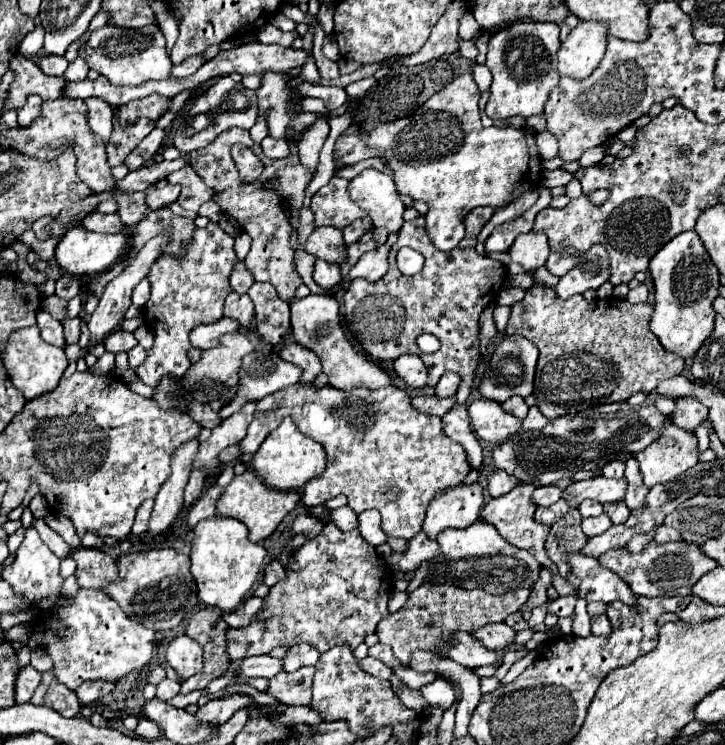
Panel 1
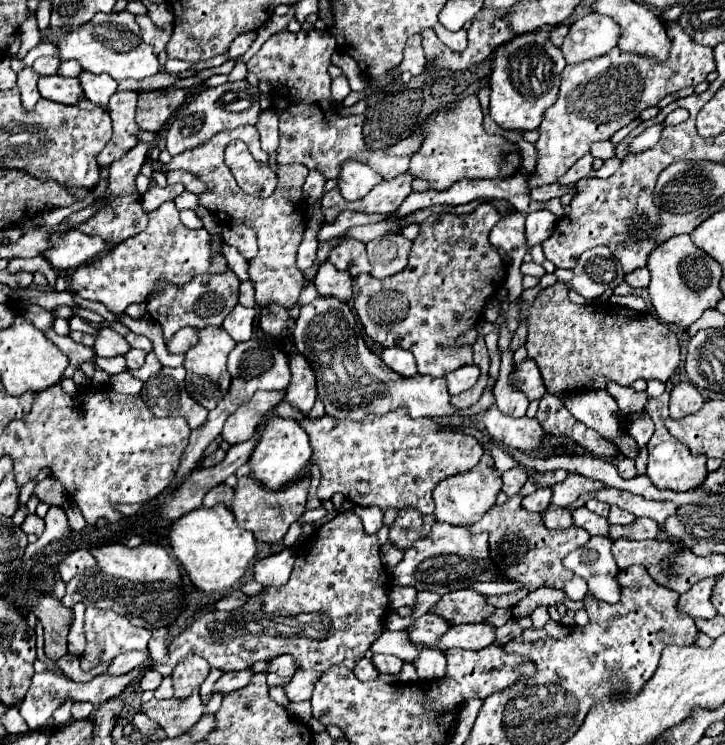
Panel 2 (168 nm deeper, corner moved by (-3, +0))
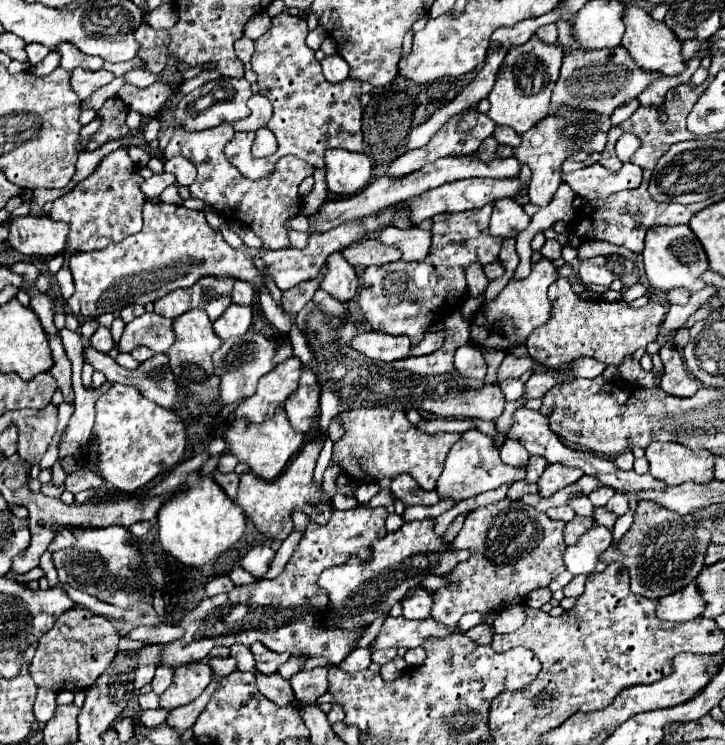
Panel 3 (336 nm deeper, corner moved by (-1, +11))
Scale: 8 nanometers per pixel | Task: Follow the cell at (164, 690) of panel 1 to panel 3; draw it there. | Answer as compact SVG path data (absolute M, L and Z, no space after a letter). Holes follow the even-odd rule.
M158 667L158 669L156 669L156 675L154 675L154 679L152 679L152 689L154 689L154 693L162 695L162 693L170 687L170 681L172 681L172 671L166 669L166 667Z

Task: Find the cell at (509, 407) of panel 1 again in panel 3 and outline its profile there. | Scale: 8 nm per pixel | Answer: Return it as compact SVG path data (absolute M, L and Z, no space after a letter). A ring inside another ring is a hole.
M506 379L500 383L506 401L518 401L524 397L524 383L520 379Z

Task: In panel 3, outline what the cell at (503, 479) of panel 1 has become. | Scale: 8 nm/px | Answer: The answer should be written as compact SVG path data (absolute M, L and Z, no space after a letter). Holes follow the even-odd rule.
M506 439L502 443L500 455L502 455L502 461L506 465L512 465L512 467L524 467L524 465L528 465L528 457L530 457L526 453L526 449L518 441L514 441L514 439Z

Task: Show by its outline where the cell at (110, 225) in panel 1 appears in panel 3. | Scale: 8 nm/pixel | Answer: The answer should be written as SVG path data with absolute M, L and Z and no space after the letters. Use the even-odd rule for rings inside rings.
M126 147L112 151L100 161L96 171L80 181L70 193L54 201L50 211L52 221L64 221L70 225L68 247L74 251L94 251L104 249L108 243L122 241L128 235L134 235L142 229L142 203L144 193L140 193L140 177L134 161L128 155Z

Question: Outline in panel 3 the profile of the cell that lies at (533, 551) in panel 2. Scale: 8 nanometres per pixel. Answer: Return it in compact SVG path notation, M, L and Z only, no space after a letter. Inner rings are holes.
M502 499L474 509L454 539L454 549L470 549L472 555L450 573L452 585L432 593L432 619L444 625L458 625L458 619L468 611L498 613L524 603L534 589L548 587L566 569L562 561L562 549L566 549L564 527L564 521L554 521L522 501Z

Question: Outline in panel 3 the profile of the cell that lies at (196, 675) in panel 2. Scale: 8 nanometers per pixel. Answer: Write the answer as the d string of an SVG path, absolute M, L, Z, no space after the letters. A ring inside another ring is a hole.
M188 663L174 669L172 685L162 693L160 705L164 709L176 709L182 707L198 697L202 689L210 683L212 669L206 663Z

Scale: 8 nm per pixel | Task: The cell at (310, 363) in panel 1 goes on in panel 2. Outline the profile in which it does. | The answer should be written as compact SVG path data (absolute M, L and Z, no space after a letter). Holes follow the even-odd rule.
M296 354L290 358L290 370L292 370L292 384L286 390L286 400L304 412L304 416L310 414L314 402L316 402L316 376L304 360L304 356Z

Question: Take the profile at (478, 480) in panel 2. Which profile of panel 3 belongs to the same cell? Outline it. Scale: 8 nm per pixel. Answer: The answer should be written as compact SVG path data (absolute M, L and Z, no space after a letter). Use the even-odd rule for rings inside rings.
M470 429L462 433L462 439L450 449L444 471L436 481L436 491L442 499L452 499L456 503L476 497L484 491L498 489L504 483L514 483L524 479L524 469L514 469L510 465L504 465L498 457L498 449L494 447L494 441L488 435L482 435L476 429Z

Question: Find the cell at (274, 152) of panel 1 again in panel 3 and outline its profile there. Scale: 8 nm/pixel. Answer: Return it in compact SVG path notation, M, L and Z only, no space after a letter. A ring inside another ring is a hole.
M256 93L256 95L252 95L250 99L248 99L248 107L250 107L250 117L246 117L244 121L238 121L238 123L234 123L234 129L236 131L256 131L256 129L260 129L260 127L264 127L268 121L270 121L270 117L272 117L272 105L270 105L270 101L264 97L264 95L260 95L260 93Z

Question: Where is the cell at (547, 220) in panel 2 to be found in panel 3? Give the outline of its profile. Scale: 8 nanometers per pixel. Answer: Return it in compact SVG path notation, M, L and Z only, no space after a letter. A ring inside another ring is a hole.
M562 109L558 117L550 117L550 121L540 121L534 129L522 135L522 143L514 147L514 157L522 163L528 163L532 169L532 181L528 187L528 197L532 205L546 207L550 205L558 185L560 185L560 167L566 157L576 151L602 151L606 147L606 135L610 129L610 117L602 117L598 113L578 113L578 109Z

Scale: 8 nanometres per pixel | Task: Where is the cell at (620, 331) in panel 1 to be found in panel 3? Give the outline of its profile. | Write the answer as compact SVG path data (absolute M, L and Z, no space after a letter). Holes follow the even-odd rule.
M558 277L558 281L550 285L548 299L552 301L550 319L530 333L526 347L530 357L552 369L572 365L580 357L598 359L604 365L622 365L626 355L656 341L666 313L660 303L632 309L626 301L610 303L606 299L580 299L566 277Z

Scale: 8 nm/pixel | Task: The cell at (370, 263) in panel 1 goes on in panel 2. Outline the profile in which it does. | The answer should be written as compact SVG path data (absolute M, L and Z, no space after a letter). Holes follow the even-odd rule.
M388 234L380 240L368 242L366 248L372 264L372 276L388 278L402 272L408 266L412 240L404 238L402 234Z

